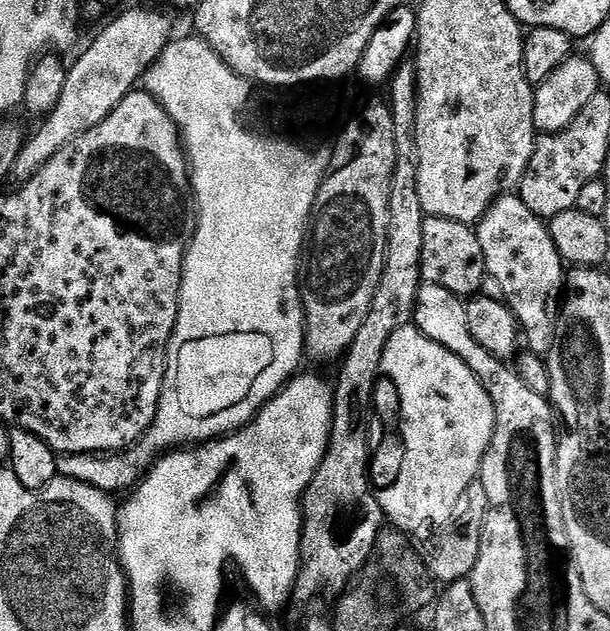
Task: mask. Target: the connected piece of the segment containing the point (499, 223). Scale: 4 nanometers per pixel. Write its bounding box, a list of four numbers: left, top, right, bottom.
[474,193,566,357]

